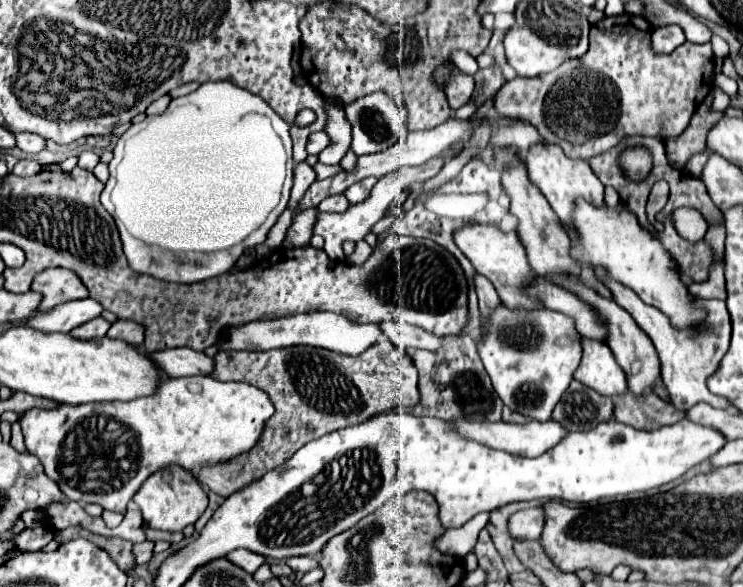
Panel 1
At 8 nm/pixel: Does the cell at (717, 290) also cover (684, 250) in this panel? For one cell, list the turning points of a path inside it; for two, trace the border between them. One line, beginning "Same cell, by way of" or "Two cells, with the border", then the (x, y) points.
Two cells, with the border (694, 283), (705, 282), (705, 280), (707, 280), (707, 278), (710, 276), (712, 269), (718, 263)

